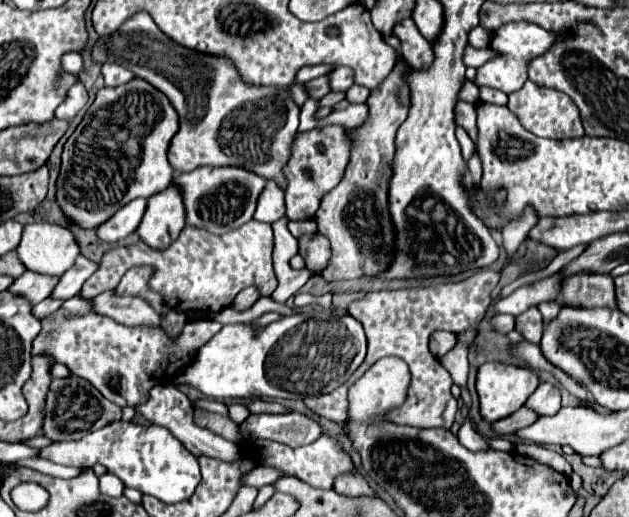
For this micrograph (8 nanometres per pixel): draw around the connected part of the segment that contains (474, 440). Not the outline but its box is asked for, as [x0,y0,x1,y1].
[457,405,489,451]

